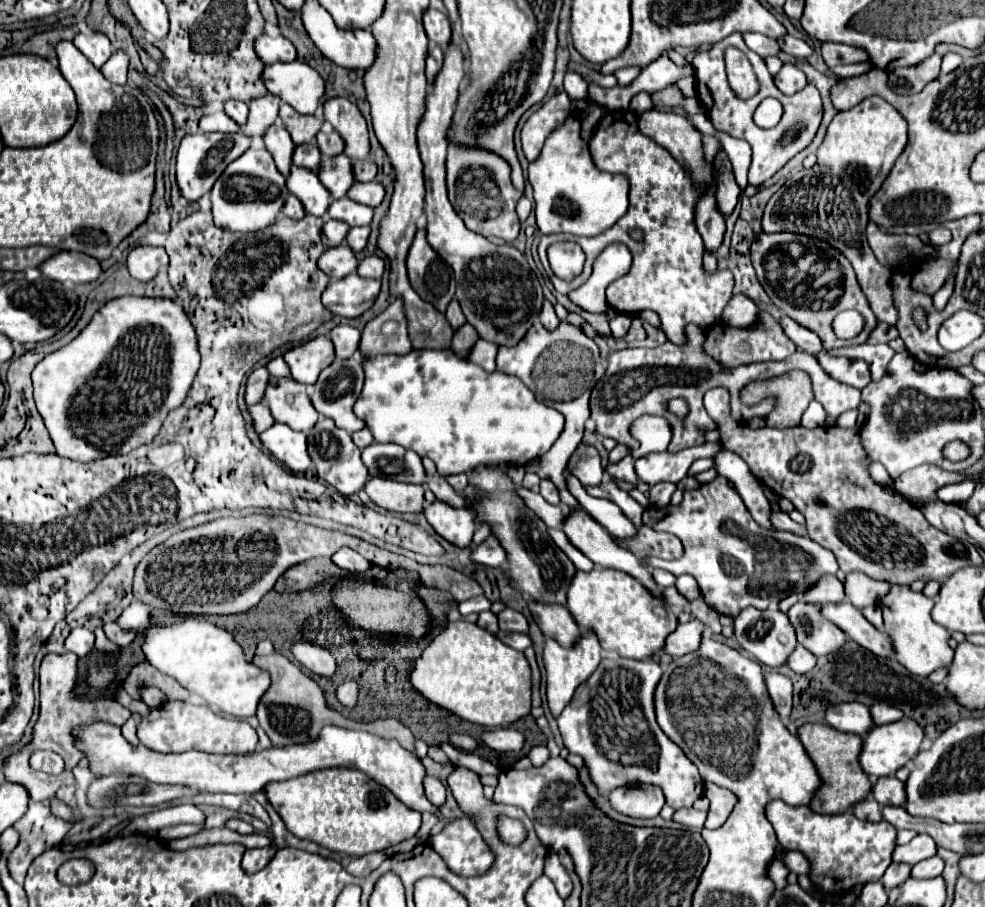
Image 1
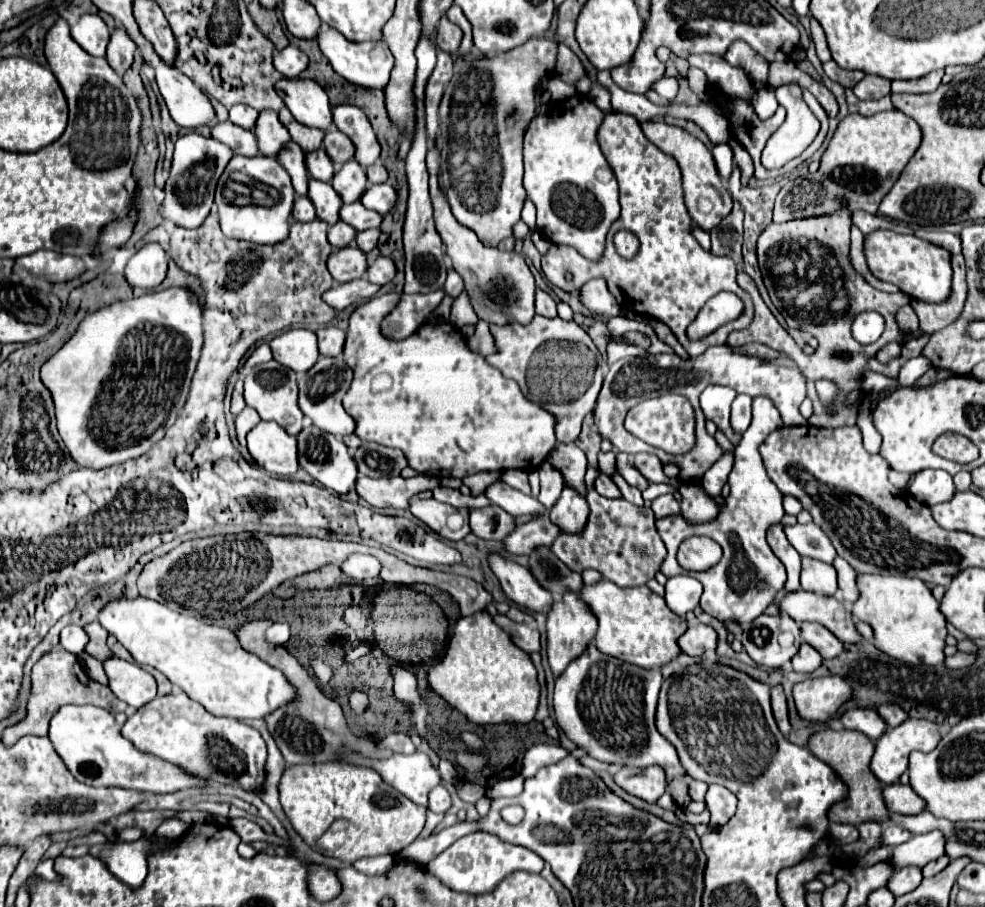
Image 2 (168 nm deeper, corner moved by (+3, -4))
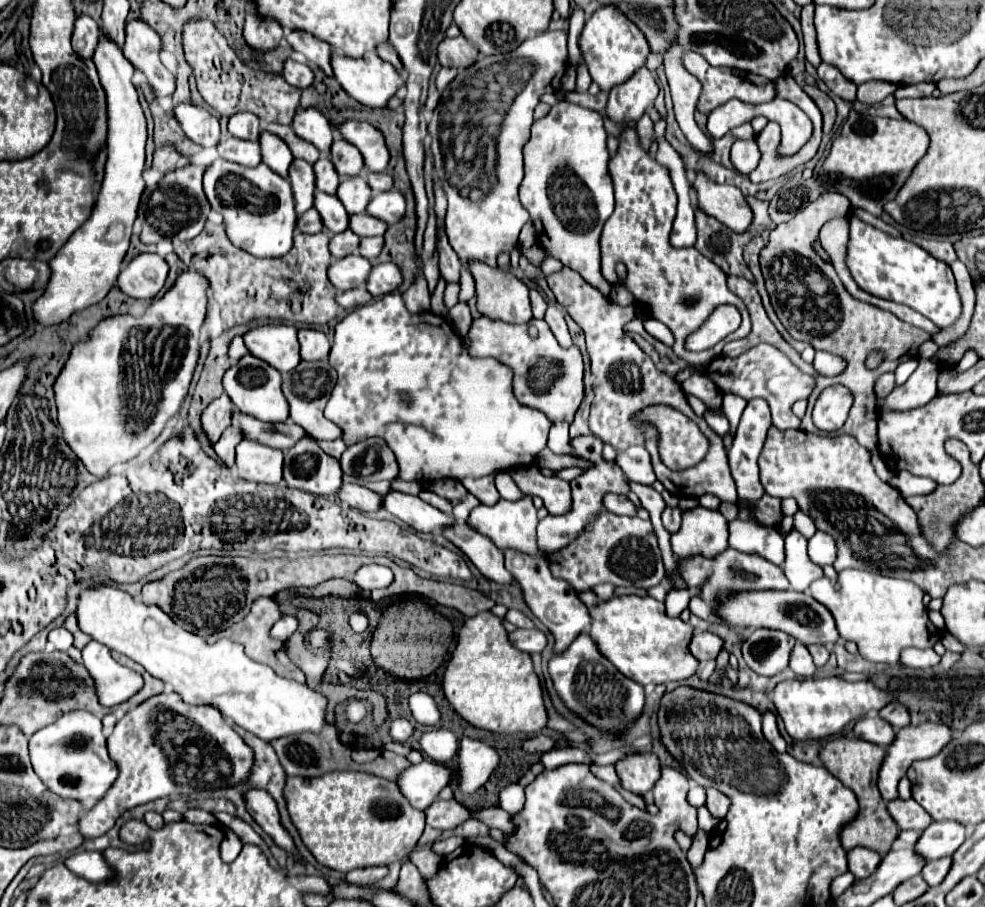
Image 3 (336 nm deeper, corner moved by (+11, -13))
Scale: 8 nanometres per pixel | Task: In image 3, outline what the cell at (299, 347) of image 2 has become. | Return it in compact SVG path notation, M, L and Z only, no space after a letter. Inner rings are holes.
M260 326L244 336L244 344L250 354L268 362L282 374L292 372L300 364L298 330L294 326Z

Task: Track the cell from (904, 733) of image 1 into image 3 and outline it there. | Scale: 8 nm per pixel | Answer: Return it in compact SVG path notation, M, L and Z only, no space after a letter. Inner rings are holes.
M924 722L920 726L904 726L902 730L898 730L894 742L888 746L886 750L886 758L880 766L880 774L878 774L878 788L880 788L880 794L886 802L898 798L898 780L906 774L908 766L916 760L924 760L924 758L932 758L936 756L936 752L940 752L952 738L952 730L948 730L948 726L942 726L942 724L932 724L932 722Z

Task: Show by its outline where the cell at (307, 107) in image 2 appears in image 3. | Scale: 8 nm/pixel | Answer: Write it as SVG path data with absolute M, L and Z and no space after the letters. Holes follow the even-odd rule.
M314 106L298 108L296 114L294 114L294 120L292 120L292 128L294 128L294 132L300 138L312 142L320 152L326 154L330 150L330 144L332 144L332 124Z

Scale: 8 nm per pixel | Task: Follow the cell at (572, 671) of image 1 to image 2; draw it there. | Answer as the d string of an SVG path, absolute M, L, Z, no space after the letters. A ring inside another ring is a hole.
M568 591L550 605L550 611L548 611L548 663L556 677L568 667L572 659L584 653L588 641L594 639L596 631L598 631L596 615L592 613L592 609L588 609L588 605L584 605L584 601L580 601L578 593Z

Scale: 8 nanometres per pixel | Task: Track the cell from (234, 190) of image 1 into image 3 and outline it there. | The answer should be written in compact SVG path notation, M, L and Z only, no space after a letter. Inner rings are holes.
M218 158L206 168L204 192L210 206L224 216L226 236L236 248L242 248L258 258L278 258L292 248L296 212L290 182L272 172L266 164L244 168Z

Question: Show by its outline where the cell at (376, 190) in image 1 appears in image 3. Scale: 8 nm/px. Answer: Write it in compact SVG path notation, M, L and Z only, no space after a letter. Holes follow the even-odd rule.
M388 190L372 194L366 212L374 218L384 220L386 224L396 224L404 216L404 208L406 208L404 196L398 190Z

